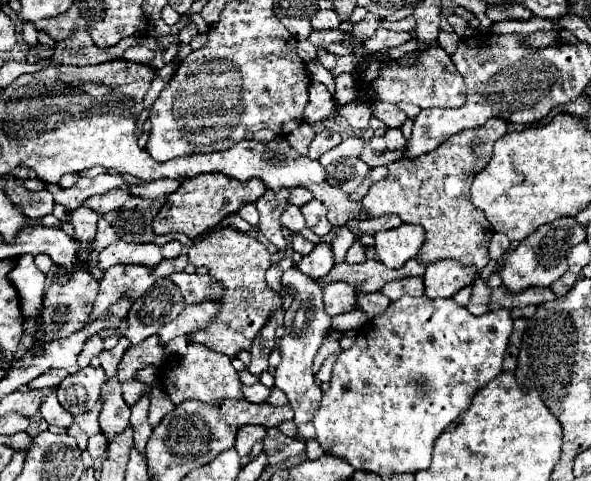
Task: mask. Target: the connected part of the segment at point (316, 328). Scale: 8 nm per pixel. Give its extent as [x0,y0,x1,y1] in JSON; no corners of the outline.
[274,266,332,440]

